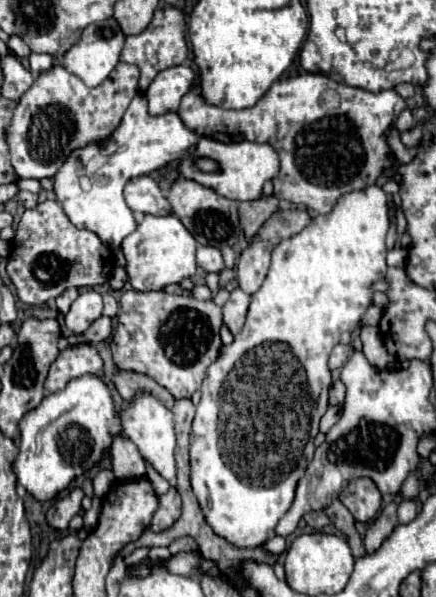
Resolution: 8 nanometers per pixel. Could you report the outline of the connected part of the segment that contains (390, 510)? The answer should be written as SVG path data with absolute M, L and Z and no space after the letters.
M389 503L381 509L379 517L369 525L367 533L365 533L365 549L367 553L373 553L379 549L379 545L391 535L391 531L397 525L397 503Z

